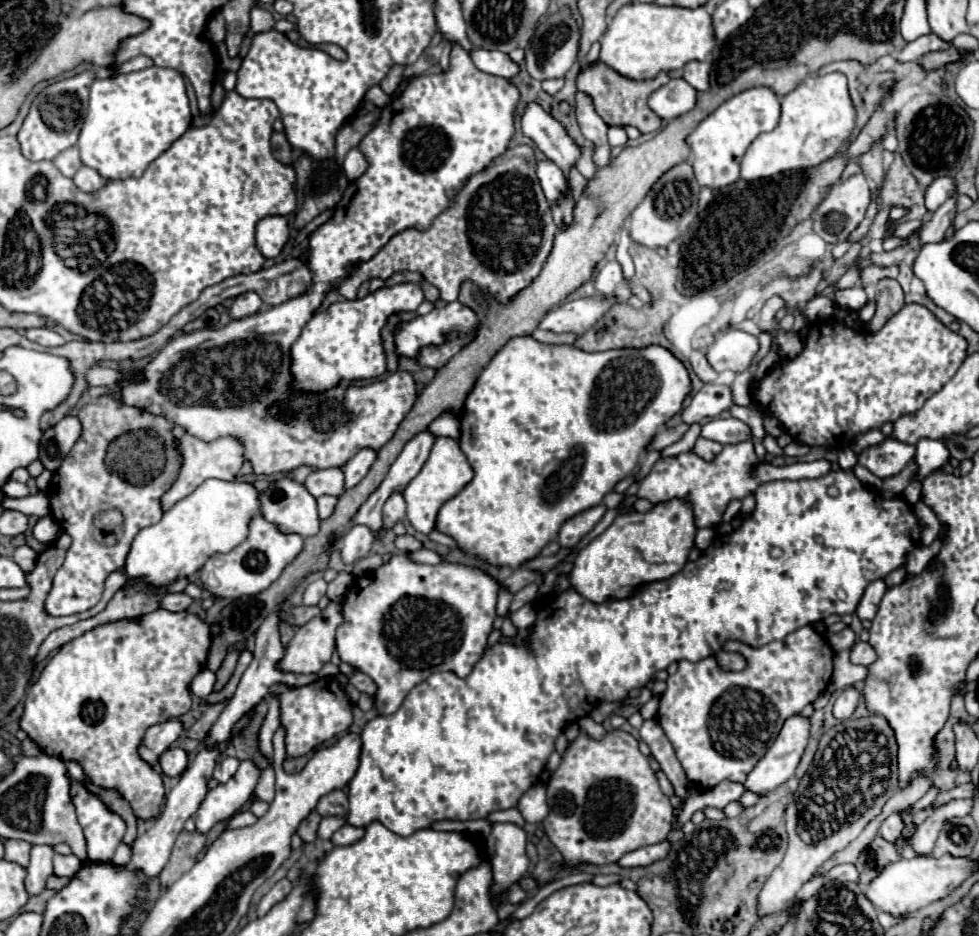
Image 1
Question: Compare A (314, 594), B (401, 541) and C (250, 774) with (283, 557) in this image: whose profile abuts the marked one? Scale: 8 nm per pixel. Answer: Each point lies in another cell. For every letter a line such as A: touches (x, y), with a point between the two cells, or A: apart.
A: apart
B: apart
C: apart

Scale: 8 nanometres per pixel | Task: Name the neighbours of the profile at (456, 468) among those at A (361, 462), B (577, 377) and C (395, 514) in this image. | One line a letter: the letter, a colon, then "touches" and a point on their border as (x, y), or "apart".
A: apart
B: touches (463, 488)
C: touches (405, 506)

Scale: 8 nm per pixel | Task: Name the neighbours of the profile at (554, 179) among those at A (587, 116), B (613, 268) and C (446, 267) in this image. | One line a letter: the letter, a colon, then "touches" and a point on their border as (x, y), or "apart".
A: apart
B: apart
C: touches (541, 186)

